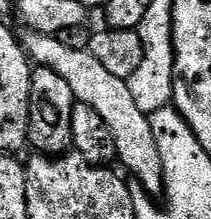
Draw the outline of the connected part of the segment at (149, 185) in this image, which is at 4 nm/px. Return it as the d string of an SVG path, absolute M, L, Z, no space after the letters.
M31 32L25 33L25 38L22 38L22 47L24 49L24 53L28 55L29 59L36 66L45 66L46 68L50 68L54 72L58 74L58 76L62 76L62 80L66 80L66 84L70 84L70 88L72 89L72 97L76 102L81 102L82 104L86 104L90 108L94 108L94 112L98 112L98 116L102 116L102 120L106 124L106 128L110 132L110 136L112 137L112 149L114 151L115 157L118 159L120 157L120 162L125 166L126 169L129 170L132 174L137 174L138 177L144 181L143 189L148 192L153 192L152 190L159 191L162 186L162 164L160 163L160 157L158 156L158 144L154 144L154 132L150 128L150 124L148 123L149 115L143 114L141 110L138 108L136 104L134 104L134 98L130 96L130 92L128 91L128 83L125 79L119 78L118 76L110 76L110 72L106 72L106 68L102 68L102 64L98 64L98 60L94 60L94 56L89 54L87 50L75 50L74 48L66 48L66 44L62 44L59 40L56 39L55 36L45 36L43 34L33 34Z

